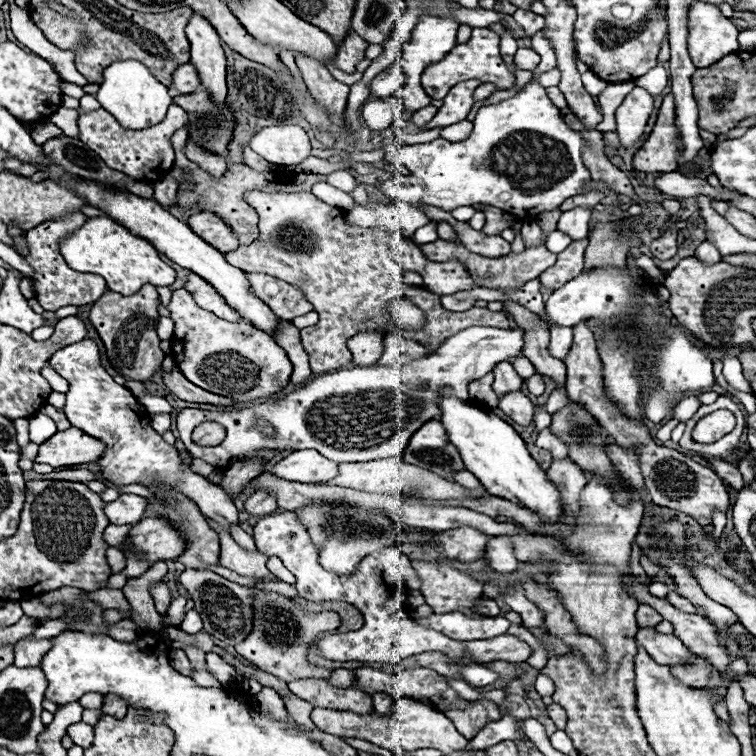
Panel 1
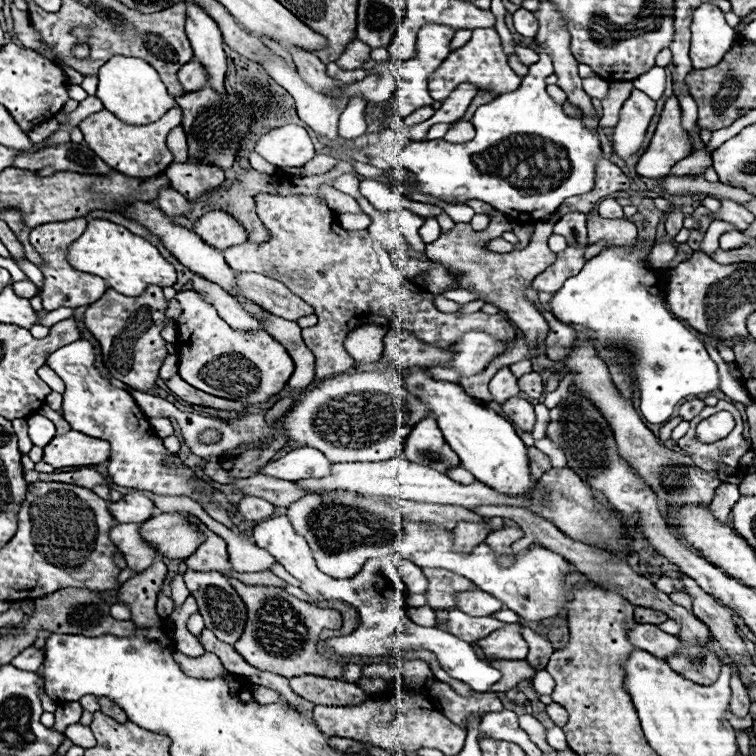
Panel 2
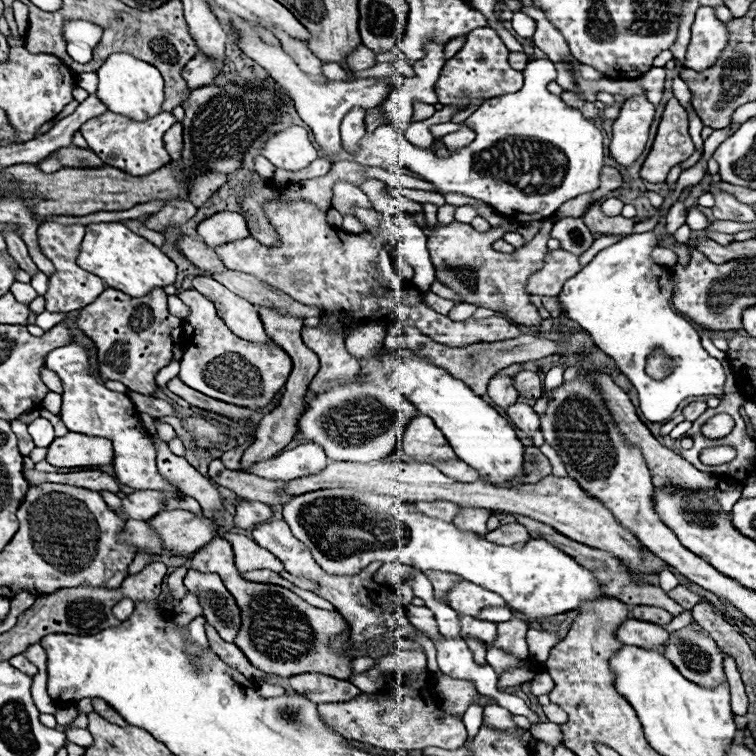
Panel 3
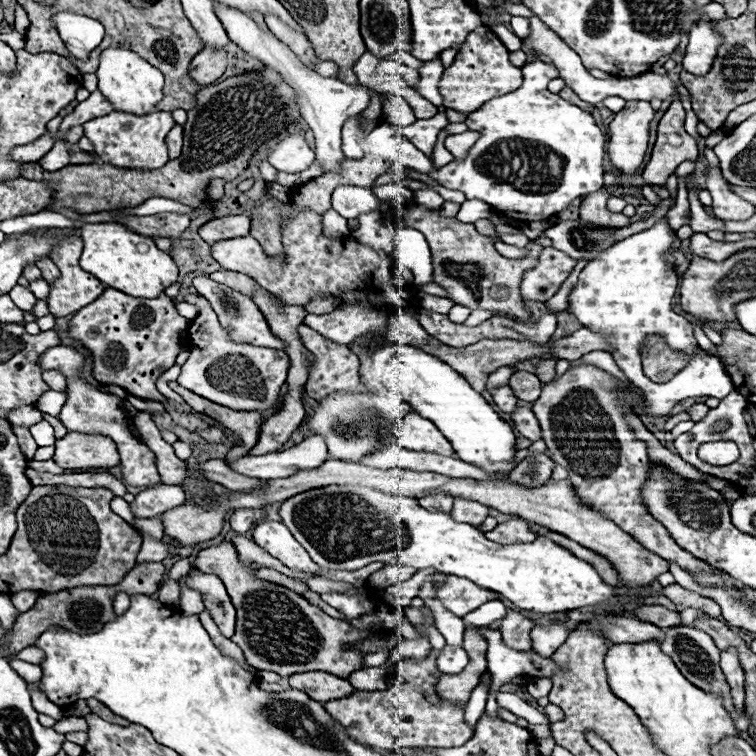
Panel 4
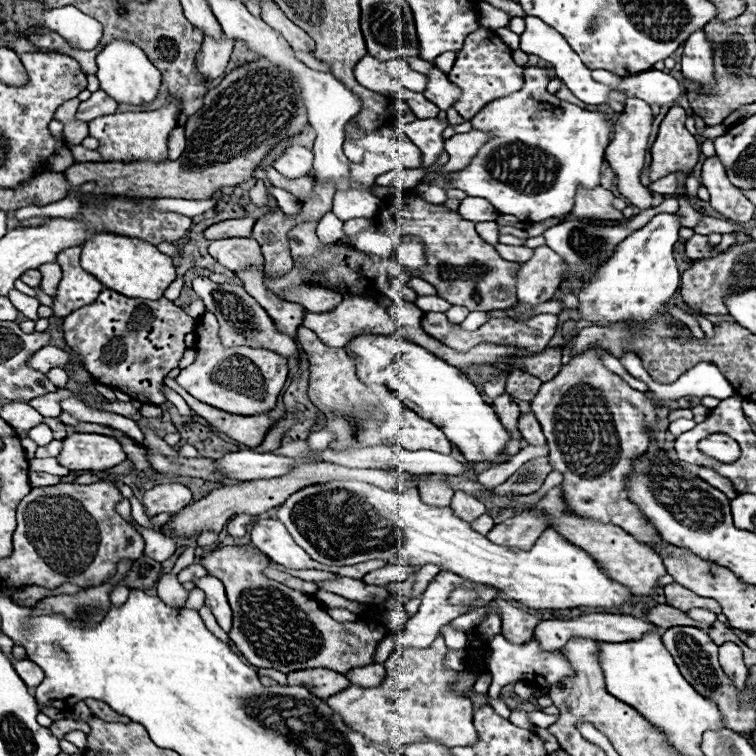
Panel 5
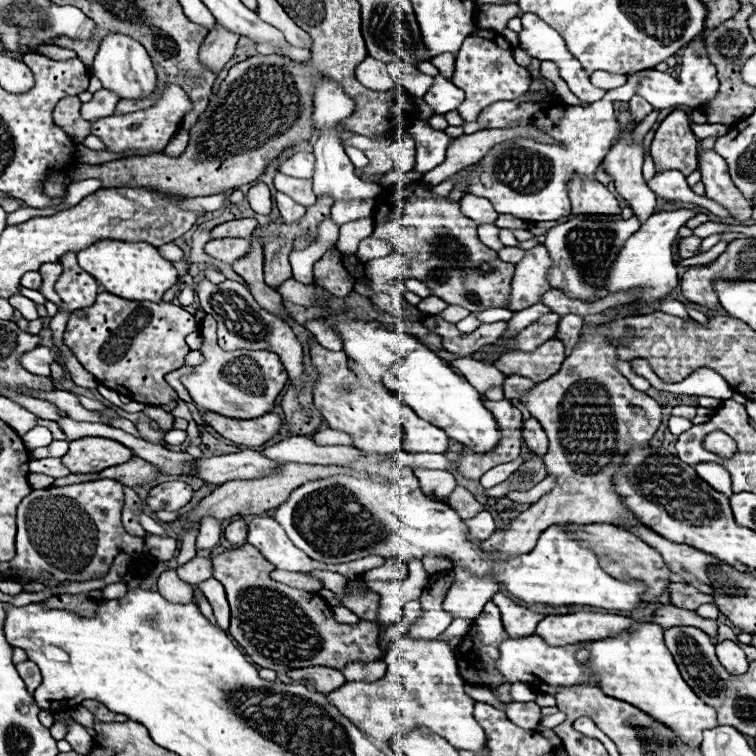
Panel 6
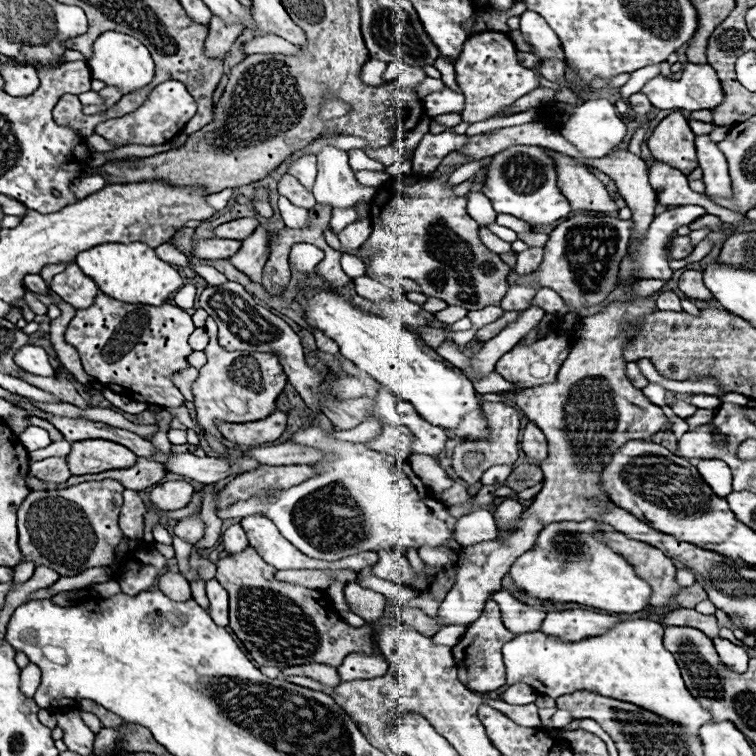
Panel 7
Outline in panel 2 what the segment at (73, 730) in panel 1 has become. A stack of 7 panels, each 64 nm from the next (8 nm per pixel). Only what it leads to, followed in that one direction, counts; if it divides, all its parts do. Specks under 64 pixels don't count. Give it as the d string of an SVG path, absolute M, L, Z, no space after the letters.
M72 724L66 728L64 732L66 738L70 738L76 746L82 746L82 748L90 748L94 746L94 734L88 726L82 726L82 724Z

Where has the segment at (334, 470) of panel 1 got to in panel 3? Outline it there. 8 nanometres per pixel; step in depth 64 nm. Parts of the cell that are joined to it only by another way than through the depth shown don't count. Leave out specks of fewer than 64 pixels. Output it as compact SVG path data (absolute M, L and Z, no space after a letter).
M314 442L296 446L292 450L284 450L278 456L270 460L262 460L254 464L248 472L262 476L262 478L274 478L274 480L294 480L298 476L310 476L318 474L326 468L328 458L322 452L322 448Z

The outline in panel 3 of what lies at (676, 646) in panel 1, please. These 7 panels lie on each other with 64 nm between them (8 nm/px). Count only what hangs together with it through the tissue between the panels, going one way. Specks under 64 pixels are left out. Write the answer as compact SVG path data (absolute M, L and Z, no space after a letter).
M626 620L622 624L622 628L618 628L618 638L624 640L624 644L628 646L638 646L638 648L652 648L658 652L664 652L664 648L670 642L670 634L658 626L658 624L650 624L650 622L640 622L640 620Z

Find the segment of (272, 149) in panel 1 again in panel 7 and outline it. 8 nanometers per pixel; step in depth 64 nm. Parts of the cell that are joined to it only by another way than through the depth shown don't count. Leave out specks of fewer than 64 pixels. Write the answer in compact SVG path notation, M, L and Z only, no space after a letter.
M306 154L306 156L300 156L298 160L290 162L288 168L286 168L288 174L296 176L308 190L312 190L314 186L314 180L316 180L316 174L318 174L318 164L316 164L316 156L314 154Z

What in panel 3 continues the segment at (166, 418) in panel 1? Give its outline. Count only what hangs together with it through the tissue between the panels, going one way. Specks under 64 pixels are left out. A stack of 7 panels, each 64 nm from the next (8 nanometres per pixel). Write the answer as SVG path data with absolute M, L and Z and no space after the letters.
M154 420L154 424L156 424L156 430L158 430L158 438L160 438L160 440L168 442L168 440L176 438L176 432L174 432L174 428L172 428L170 424L160 422L160 420Z

